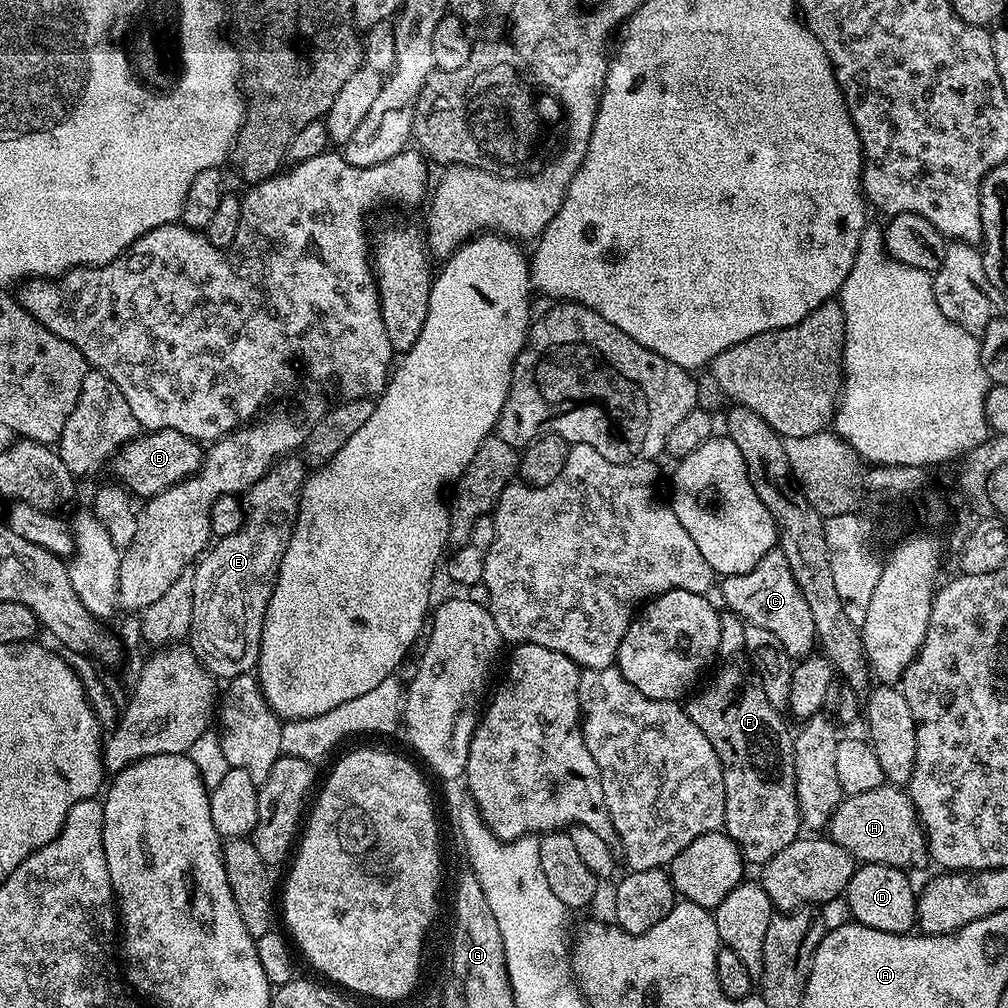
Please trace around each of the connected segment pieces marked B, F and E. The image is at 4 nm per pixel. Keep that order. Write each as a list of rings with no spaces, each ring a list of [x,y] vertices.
[[[161,428],[125,444],[113,457],[112,467],[117,479],[135,496],[151,498],[195,474],[203,464],[203,447],[181,431]]]
[[[736,666],[724,667],[728,668],[722,669],[697,696],[687,697],[686,711],[690,722],[694,722],[694,726],[706,734],[710,746],[714,746],[714,754],[718,754],[718,762],[722,766],[726,790],[723,831],[740,847],[740,853],[749,865],[763,866],[778,854],[778,850],[786,850],[786,846],[793,844],[802,832],[796,797],[793,737],[787,736],[788,728],[780,721],[781,713],[770,706],[759,682],[747,671],[744,673],[740,668],[732,668]]]
[[[289,454],[280,457],[275,466],[258,482],[254,482],[252,489],[246,493],[244,525],[234,534],[219,537],[199,557],[191,573],[194,582],[194,618],[190,647],[205,670],[221,681],[227,682],[235,676],[251,673],[258,662],[264,615],[276,585],[276,578],[280,575],[280,559],[292,537],[296,510],[300,506],[300,490],[305,479],[306,465],[299,455]]]

